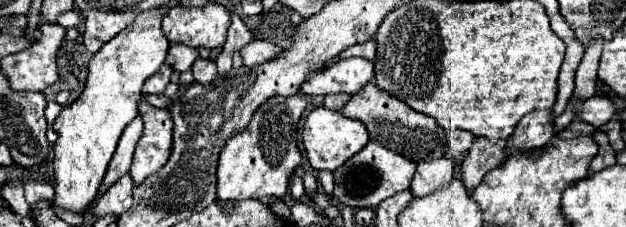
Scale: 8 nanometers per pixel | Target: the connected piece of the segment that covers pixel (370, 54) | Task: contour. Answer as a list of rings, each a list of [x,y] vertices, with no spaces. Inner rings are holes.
[[[371,39],[363,44],[356,44],[348,49],[344,50],[339,59],[347,59],[350,57],[363,57],[368,60],[373,61],[376,57],[376,42],[374,39]]]

